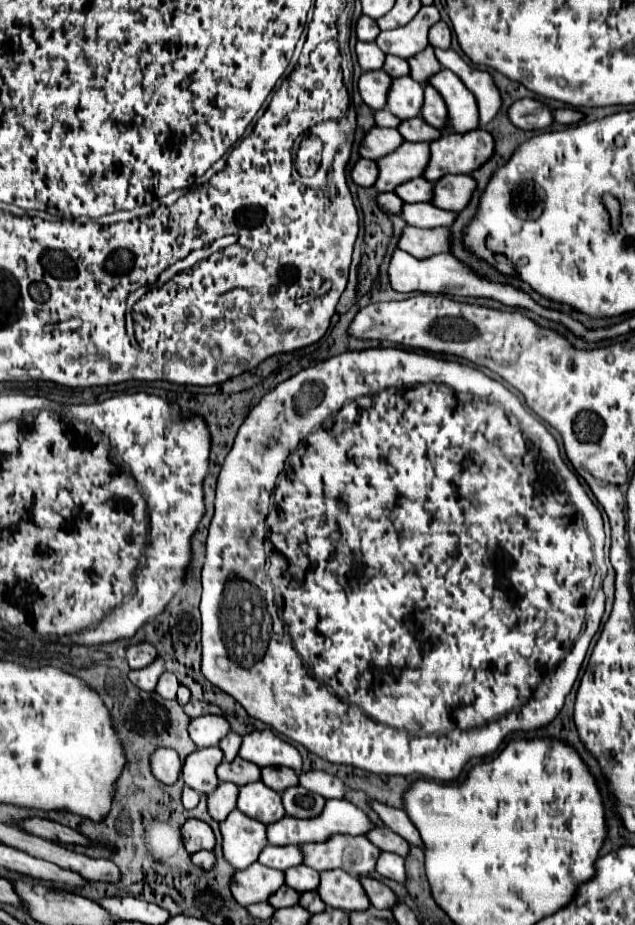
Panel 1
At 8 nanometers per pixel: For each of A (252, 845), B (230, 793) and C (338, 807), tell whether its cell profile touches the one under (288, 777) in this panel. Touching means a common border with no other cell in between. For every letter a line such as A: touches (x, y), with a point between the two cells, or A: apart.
A: apart
B: apart
C: apart

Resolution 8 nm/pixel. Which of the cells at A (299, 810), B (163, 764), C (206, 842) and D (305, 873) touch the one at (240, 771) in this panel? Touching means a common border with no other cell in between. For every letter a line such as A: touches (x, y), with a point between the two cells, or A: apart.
A: apart
B: apart
C: apart
D: apart

